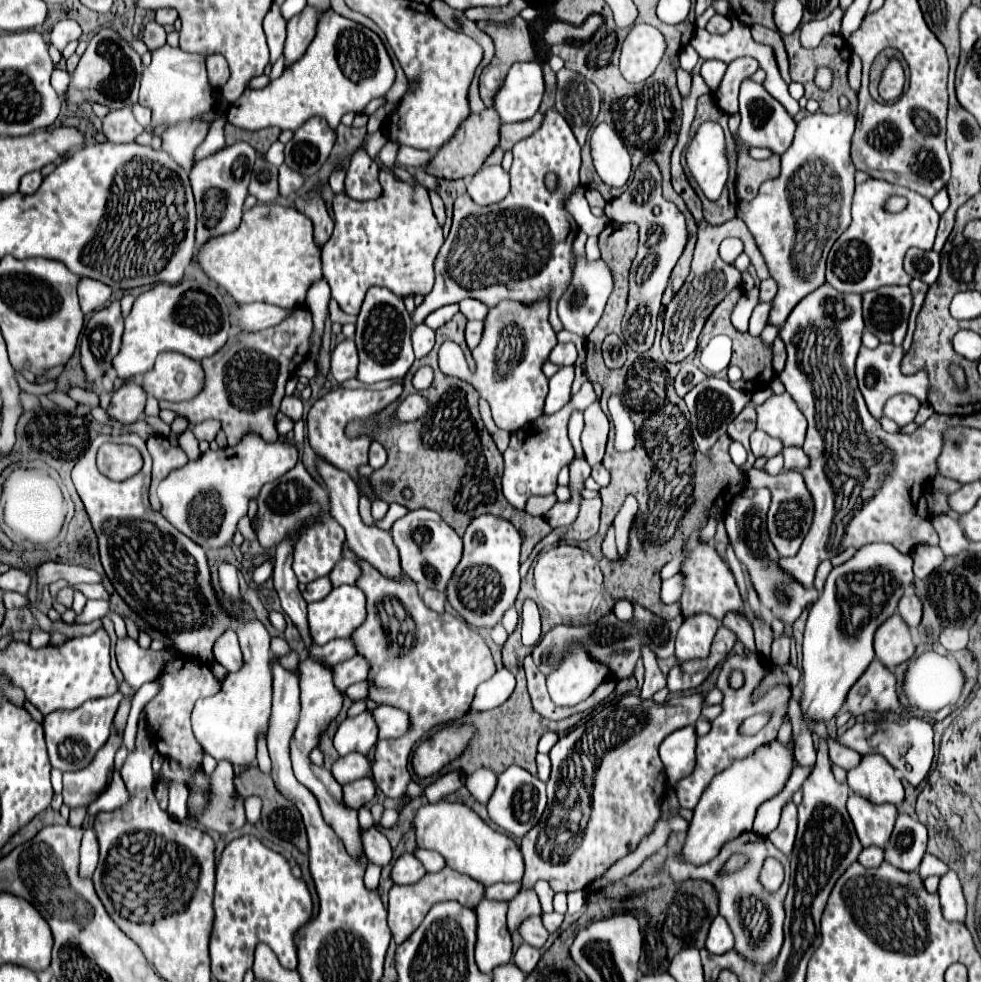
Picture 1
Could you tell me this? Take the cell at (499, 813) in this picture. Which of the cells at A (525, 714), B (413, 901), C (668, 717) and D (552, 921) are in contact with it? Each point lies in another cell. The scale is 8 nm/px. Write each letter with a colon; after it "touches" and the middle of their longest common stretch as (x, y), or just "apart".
A: touches (519, 767)
B: apart
C: touches (546, 795)
D: apart

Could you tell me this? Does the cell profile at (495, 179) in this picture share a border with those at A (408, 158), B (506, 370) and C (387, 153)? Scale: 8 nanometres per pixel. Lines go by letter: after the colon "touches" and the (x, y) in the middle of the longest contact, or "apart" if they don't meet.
A: apart
B: apart
C: apart

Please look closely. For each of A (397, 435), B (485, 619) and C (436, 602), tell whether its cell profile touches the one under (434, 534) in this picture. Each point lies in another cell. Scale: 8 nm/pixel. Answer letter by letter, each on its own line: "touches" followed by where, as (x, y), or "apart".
A: touches (442, 518)
B: touches (457, 564)
C: touches (433, 590)

